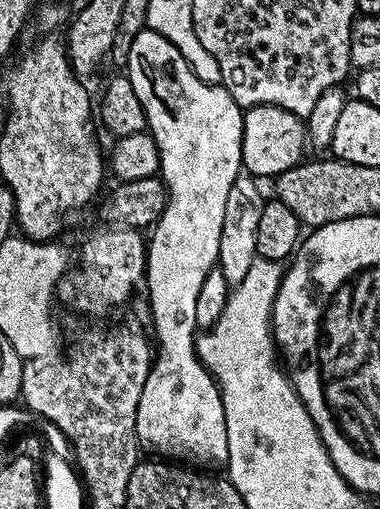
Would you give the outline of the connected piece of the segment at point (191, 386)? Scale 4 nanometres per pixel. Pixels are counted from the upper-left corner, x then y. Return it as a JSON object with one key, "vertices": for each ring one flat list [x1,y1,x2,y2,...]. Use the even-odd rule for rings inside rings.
{"vertices":[[144,30,136,33,136,41,132,41,132,50,128,52,128,61,124,68,124,74,132,81,132,89,136,89,136,97,140,97,140,105,146,114,146,126,150,136,156,141,158,150,158,169,160,178,166,184,166,207,162,210,162,216,158,218,148,235,148,250,146,253,146,273,144,276,144,288,150,294,150,315,154,318,154,335,158,338,156,343,156,358,153,360,148,381,144,381,144,393,140,393,140,405,136,409,136,429,138,442,143,448,151,451,151,456,165,457,170,461,192,461,193,466,198,469,222,469,228,464,228,429,224,421,224,405,222,404,222,392,218,390,218,385,214,381,213,375,206,370,202,360,198,358,196,350,196,332,199,330,196,325,196,297,200,293,200,285,204,285,204,277,218,262,220,253,220,228,224,226,224,204,228,198,228,189,232,189,232,181,243,170,242,166,242,117,243,108,238,102,227,93,225,87,221,85,211,85,200,81,196,73,184,61,180,49,168,37,152,30]]}

